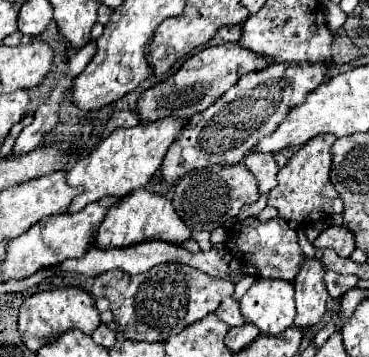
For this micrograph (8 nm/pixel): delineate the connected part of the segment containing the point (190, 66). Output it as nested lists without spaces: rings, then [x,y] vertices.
[[[220,44],[200,50],[198,54],[190,56],[178,72],[168,76],[166,80],[158,82],[156,86],[148,88],[138,100],[138,116],[142,120],[160,120],[164,116],[180,116],[190,118],[196,112],[206,110],[216,98],[220,98],[230,86],[238,82],[242,74],[250,70],[262,70],[270,62],[252,54],[250,50],[242,50],[238,44]]]

